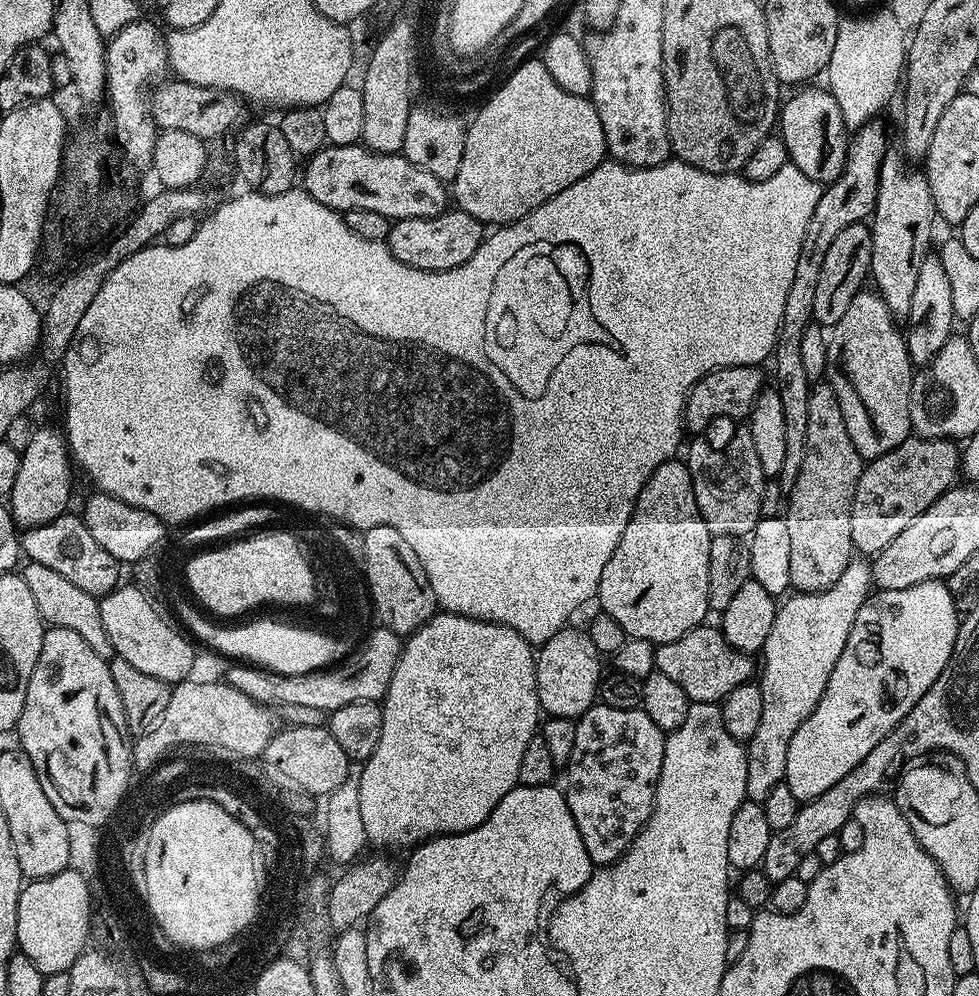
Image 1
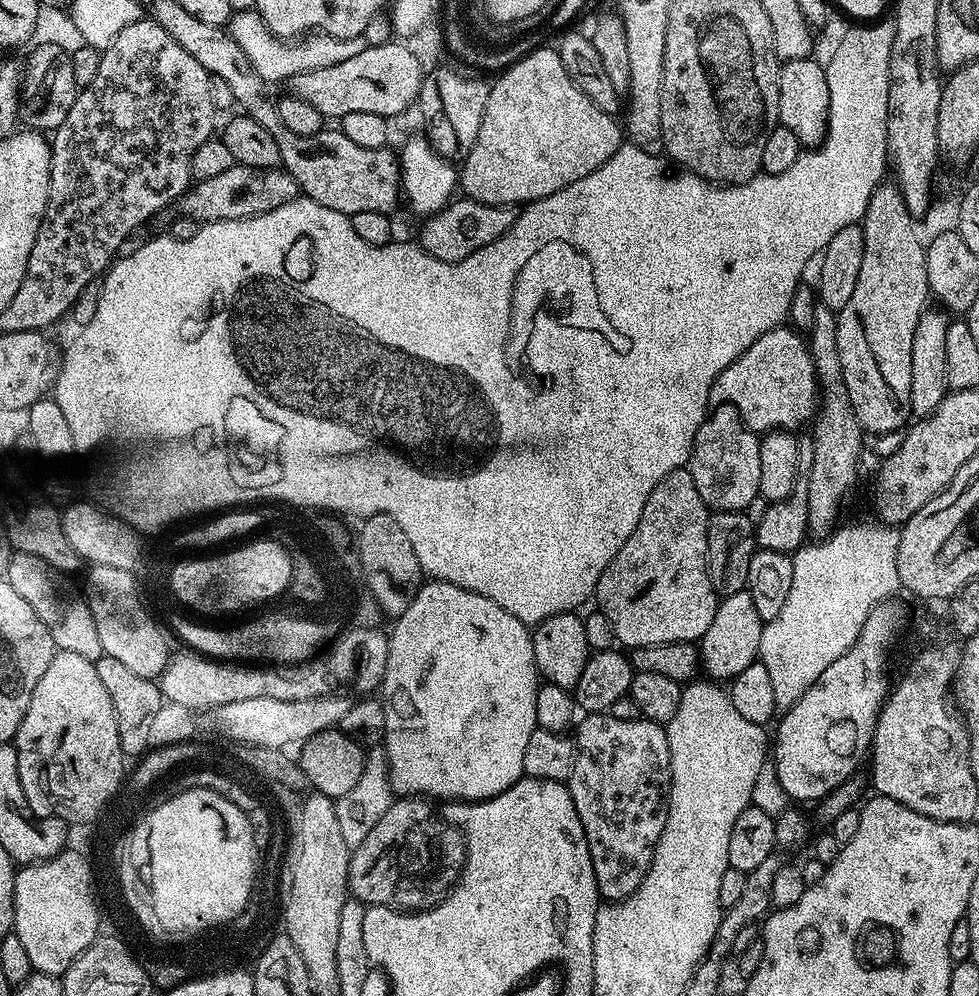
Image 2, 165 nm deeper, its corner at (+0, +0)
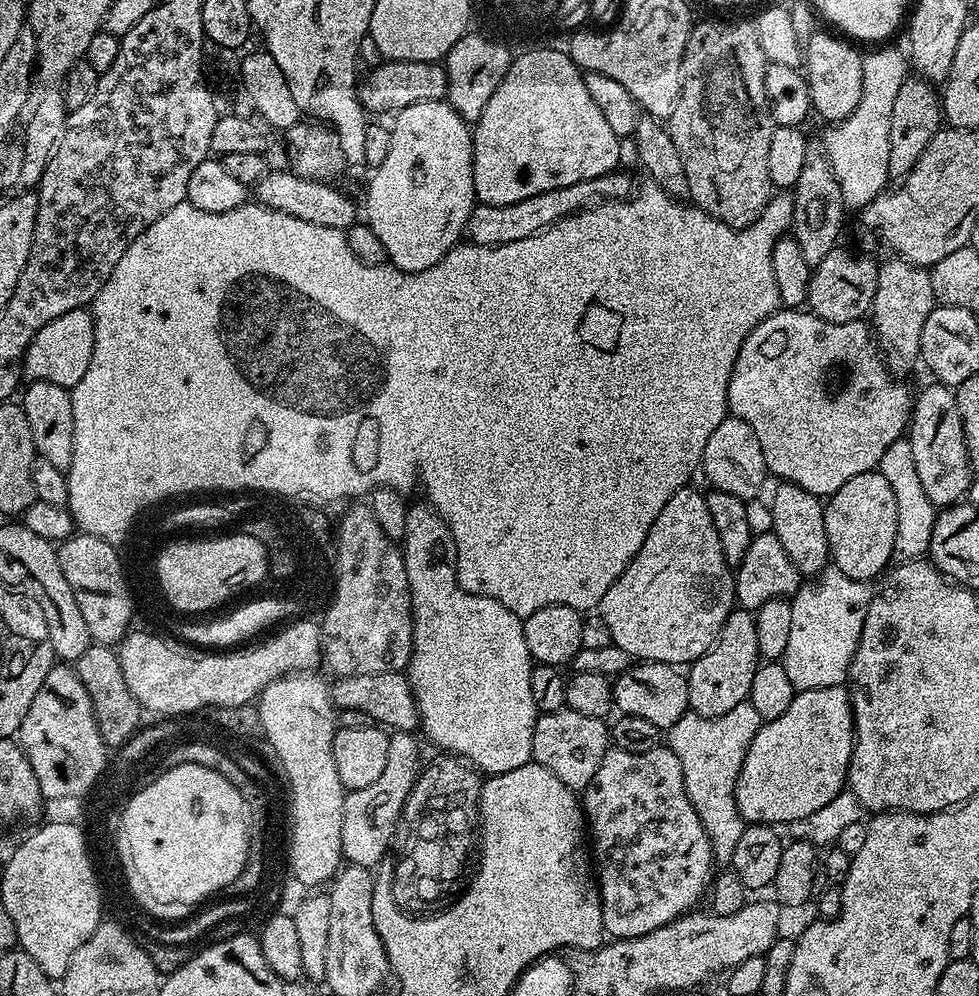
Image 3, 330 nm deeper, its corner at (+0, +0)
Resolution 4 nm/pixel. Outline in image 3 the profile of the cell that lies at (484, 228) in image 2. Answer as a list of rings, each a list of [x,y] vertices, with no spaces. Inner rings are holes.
[[[624,170],[607,172],[602,178],[590,178],[586,182],[574,182],[574,186],[562,186],[557,192],[534,194],[534,198],[526,198],[510,206],[490,206],[477,203],[473,208],[466,236],[469,241],[478,246],[502,246],[510,242],[518,242],[522,238],[543,232],[551,224],[565,220],[573,212],[583,212],[585,208],[594,208],[598,204],[610,200],[627,200],[633,195],[632,180]]]

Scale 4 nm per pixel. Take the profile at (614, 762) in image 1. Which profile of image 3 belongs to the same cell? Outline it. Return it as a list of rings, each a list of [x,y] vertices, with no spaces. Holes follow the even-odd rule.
[[[615,746],[609,747],[608,753],[604,755],[598,770],[594,773],[594,778],[590,778],[590,782],[584,787],[582,807],[586,817],[586,828],[590,833],[590,852],[594,857],[594,872],[598,877],[600,901],[602,902],[602,922],[604,923],[604,931],[609,937],[617,940],[633,940],[639,936],[645,936],[666,926],[671,920],[677,920],[679,916],[685,915],[690,909],[693,909],[690,907],[702,900],[714,876],[714,871],[712,872],[712,868],[714,869],[712,843],[686,794],[682,766],[672,753],[671,748],[661,746],[654,750],[646,750],[646,754],[630,754]]]

